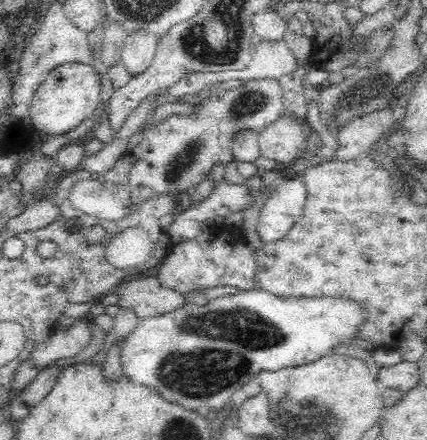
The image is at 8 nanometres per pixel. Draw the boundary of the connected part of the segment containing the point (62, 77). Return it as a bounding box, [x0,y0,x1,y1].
[28,63,100,135]

